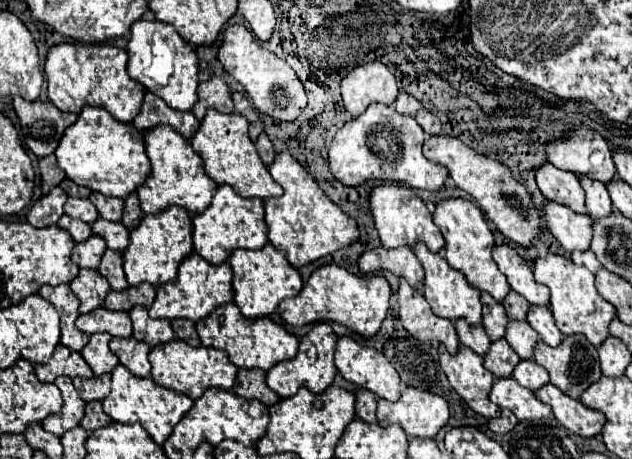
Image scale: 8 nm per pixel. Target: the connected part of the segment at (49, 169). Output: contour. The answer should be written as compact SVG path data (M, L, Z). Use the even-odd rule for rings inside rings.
M48 155L46 159L40 159L40 173L42 173L42 191L44 193L50 193L50 189L60 185L60 181L66 177L64 171L56 163L56 155Z

